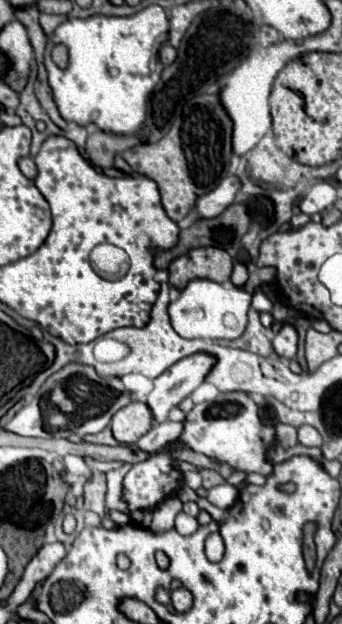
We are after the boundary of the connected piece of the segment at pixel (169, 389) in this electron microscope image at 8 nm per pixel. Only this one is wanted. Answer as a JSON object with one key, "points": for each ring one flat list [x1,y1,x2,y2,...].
{"points":[[198,352,178,360,158,378,154,378,154,390,148,394,148,408,152,410,154,422,164,422,168,412,190,396,210,374,216,358,206,352]]}

